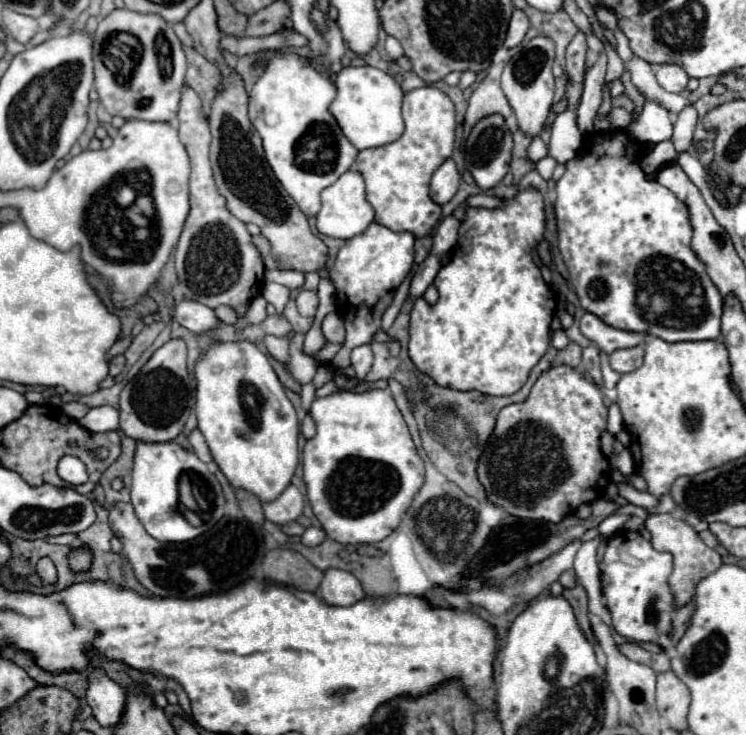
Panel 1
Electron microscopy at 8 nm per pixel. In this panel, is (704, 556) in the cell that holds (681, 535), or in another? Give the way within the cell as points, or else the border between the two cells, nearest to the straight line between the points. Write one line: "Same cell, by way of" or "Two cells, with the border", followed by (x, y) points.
Same cell, by way of (691, 548)

